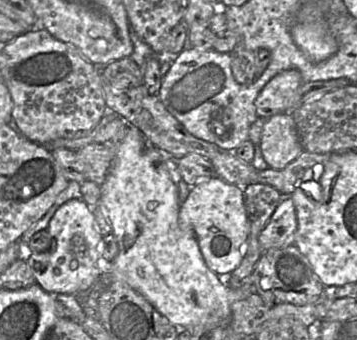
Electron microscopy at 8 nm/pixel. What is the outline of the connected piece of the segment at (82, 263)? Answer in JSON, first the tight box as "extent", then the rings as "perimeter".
{"extent":[27,200,104,295],"perimeter":[[[69,200],[55,212],[46,230],[50,236],[49,249],[44,252],[32,254],[27,261],[36,280],[36,284],[51,295],[74,295],[90,288],[104,271],[104,259],[101,257],[101,242],[103,236],[98,231],[92,213],[92,207],[88,206],[83,200]]]}

